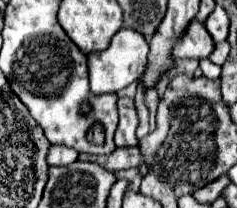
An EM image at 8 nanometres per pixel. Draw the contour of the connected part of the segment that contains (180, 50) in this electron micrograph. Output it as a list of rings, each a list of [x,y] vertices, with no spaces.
[[[192,20],[190,26],[186,28],[186,34],[182,36],[182,40],[174,46],[174,56],[178,58],[208,58],[214,50],[214,40],[208,34],[208,30],[204,28],[202,22]]]

